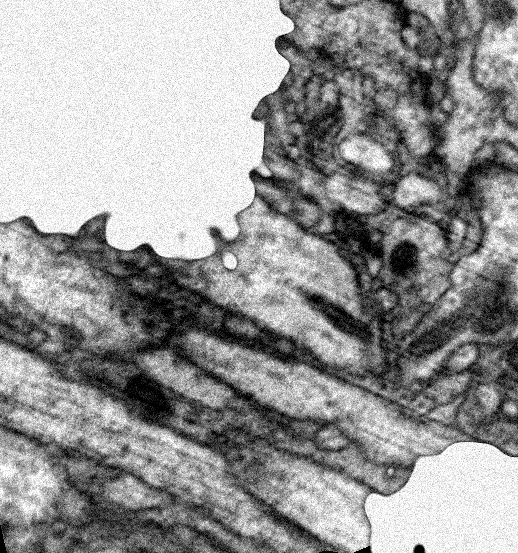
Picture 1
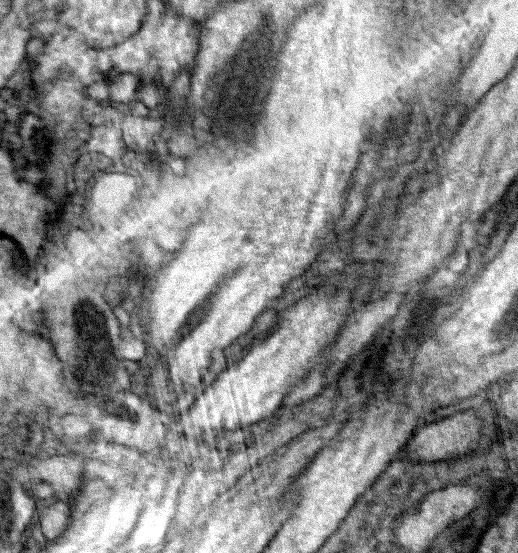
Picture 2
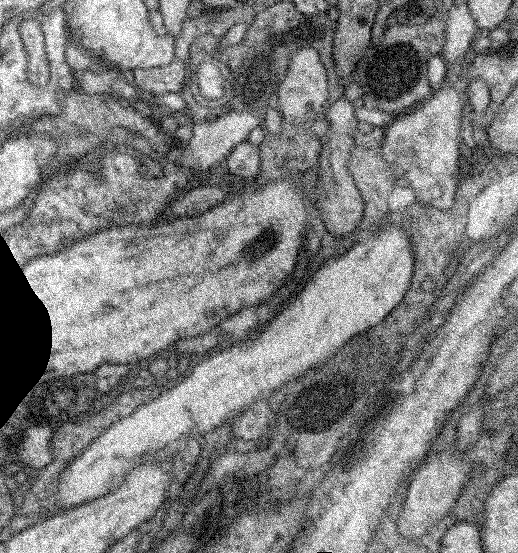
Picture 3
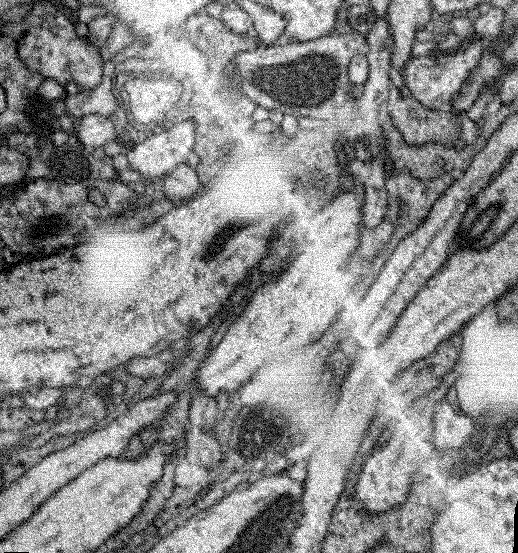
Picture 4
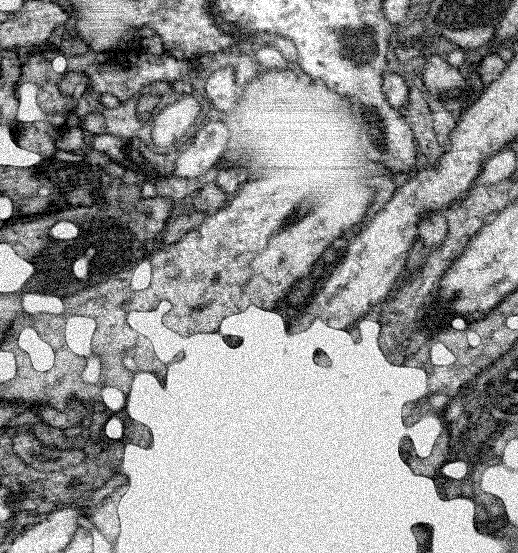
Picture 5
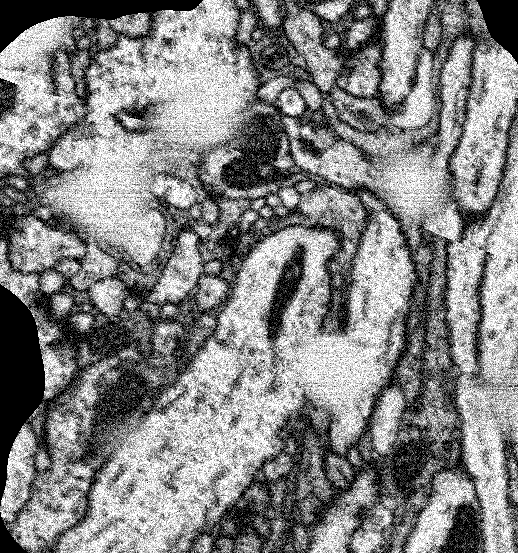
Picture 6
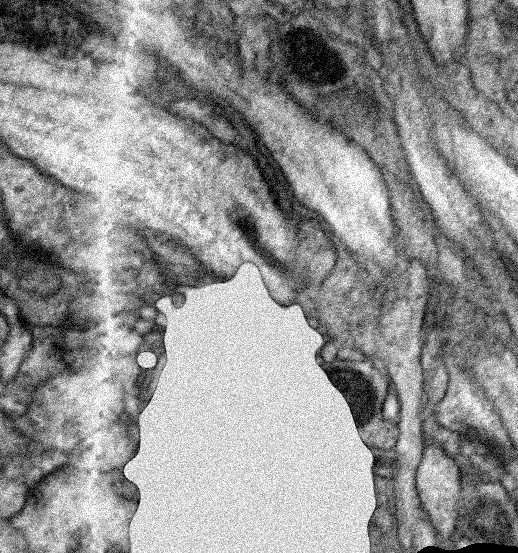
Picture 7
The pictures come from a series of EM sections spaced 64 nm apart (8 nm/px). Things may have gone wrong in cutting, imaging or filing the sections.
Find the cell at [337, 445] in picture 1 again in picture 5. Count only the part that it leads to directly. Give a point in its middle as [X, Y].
[433, 228]

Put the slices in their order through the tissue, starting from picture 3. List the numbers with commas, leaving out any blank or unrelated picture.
3, 7, 4, 6, 2, 5, 1

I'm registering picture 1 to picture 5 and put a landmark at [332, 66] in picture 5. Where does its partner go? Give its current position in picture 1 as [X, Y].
[465, 292]

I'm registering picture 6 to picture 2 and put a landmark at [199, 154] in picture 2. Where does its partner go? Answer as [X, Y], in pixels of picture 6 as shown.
[154, 333]

